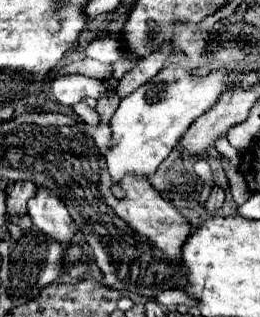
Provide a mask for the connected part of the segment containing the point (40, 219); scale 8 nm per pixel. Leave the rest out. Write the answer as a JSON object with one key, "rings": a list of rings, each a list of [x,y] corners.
{"rings":[[[39,187],[37,193],[29,199],[27,213],[33,225],[41,229],[47,237],[57,239],[63,245],[67,245],[73,239],[77,225],[73,223],[63,201],[53,191]]]}

